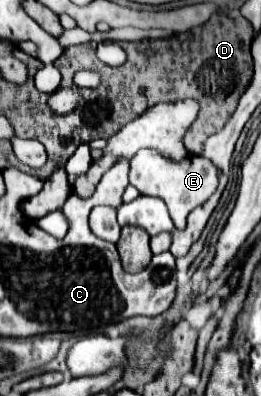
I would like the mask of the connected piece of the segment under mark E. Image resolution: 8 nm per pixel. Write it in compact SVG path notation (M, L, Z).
M142 150L130 160L130 184L138 188L140 194L162 198L176 228L184 228L190 210L194 210L198 204L206 202L214 194L218 186L218 176L214 164L210 164L210 160L206 158L188 156L182 162L172 162L154 150Z

